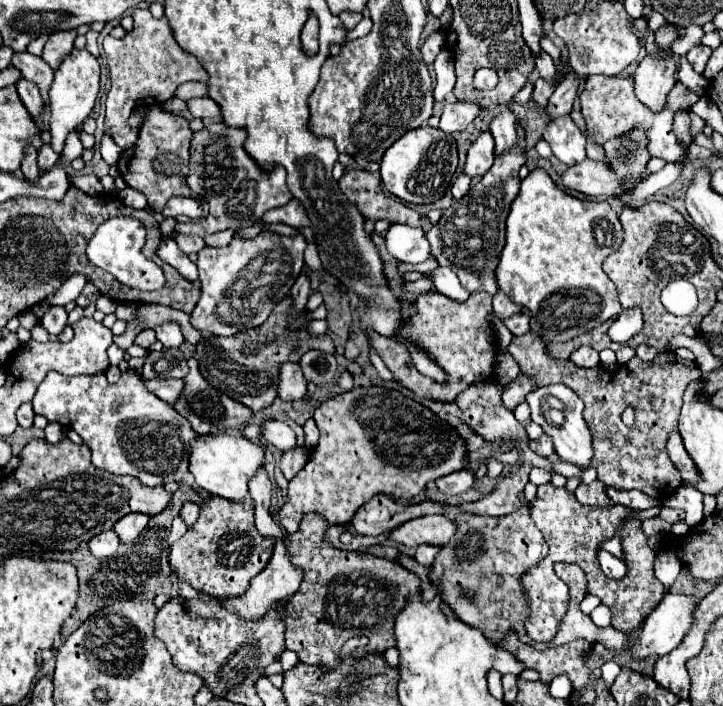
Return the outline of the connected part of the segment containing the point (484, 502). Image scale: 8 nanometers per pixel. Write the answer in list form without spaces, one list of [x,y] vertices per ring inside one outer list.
[[[523,463],[513,473],[503,477],[495,485],[493,493],[489,493],[487,497],[483,497],[479,501],[463,503],[461,507],[467,513],[475,513],[475,515],[507,515],[507,513],[513,513],[515,509],[525,505],[523,487],[529,481],[529,471],[531,471],[531,465]]]

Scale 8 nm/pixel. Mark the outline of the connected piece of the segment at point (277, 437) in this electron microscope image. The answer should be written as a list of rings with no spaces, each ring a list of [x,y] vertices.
[[[269,419],[269,421],[261,423],[261,433],[263,433],[265,441],[271,443],[273,447],[277,447],[279,451],[287,451],[287,449],[297,445],[295,443],[295,433],[283,421]]]

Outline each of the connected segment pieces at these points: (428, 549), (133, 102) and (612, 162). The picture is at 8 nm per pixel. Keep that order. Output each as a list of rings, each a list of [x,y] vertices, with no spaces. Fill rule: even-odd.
[[[421,545],[421,547],[417,547],[413,559],[415,559],[419,565],[429,567],[429,565],[433,563],[433,559],[435,559],[437,553],[439,553],[439,547],[435,547],[435,545]]]
[[[135,9],[131,17],[135,19],[131,33],[127,33],[123,39],[103,39],[107,65],[111,69],[111,89],[105,103],[105,127],[122,150],[132,148],[138,139],[138,130],[127,123],[133,109],[161,105],[163,101],[171,99],[175,89],[185,81],[209,79],[201,63],[177,45],[167,25],[167,17],[155,19],[149,9]]]
[[[631,131],[631,135],[625,135],[623,139],[609,139],[603,149],[605,163],[619,175],[619,179],[627,179],[627,175],[645,175],[651,155],[643,131]]]

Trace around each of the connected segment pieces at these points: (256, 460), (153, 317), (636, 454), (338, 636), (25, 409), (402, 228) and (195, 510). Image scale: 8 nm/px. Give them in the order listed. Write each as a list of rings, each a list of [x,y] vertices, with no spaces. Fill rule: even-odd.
[[[199,435],[199,439],[191,443],[189,473],[195,477],[195,483],[213,497],[243,501],[243,497],[247,495],[247,483],[261,465],[263,447],[241,435]]]
[[[147,303],[147,305],[139,305],[137,307],[137,313],[135,317],[127,323],[127,329],[123,335],[115,335],[115,343],[121,347],[121,349],[129,349],[135,341],[135,337],[141,333],[141,329],[155,329],[157,325],[165,323],[165,321],[177,321],[183,329],[183,335],[185,339],[191,343],[191,345],[197,345],[201,341],[201,333],[197,329],[191,327],[189,323],[189,315],[187,313],[181,313],[181,311],[175,311],[171,307],[165,307],[165,305],[153,305],[153,303]]]
[[[531,331],[521,337],[513,337],[507,351],[515,357],[521,371],[537,381],[537,387],[563,383],[585,403],[583,417],[593,433],[593,467],[597,469],[601,483],[615,489],[639,489],[659,501],[677,491],[681,477],[679,471],[675,471],[675,465],[669,461],[665,441],[669,431],[677,427],[687,383],[701,377],[701,371],[693,361],[681,359],[673,351],[665,351],[651,363],[633,357],[629,363],[615,369],[585,369],[575,367],[571,361],[551,359],[551,355],[547,355],[547,345]],[[627,407],[635,409],[633,427],[627,427],[621,421],[621,413]]]
[[[309,513],[303,517],[297,533],[283,537],[291,563],[303,571],[303,581],[299,591],[281,607],[281,613],[285,615],[285,649],[295,651],[301,663],[315,665],[321,671],[335,671],[339,667],[341,645],[353,635],[369,637],[369,647],[359,651],[357,657],[363,657],[365,653],[383,653],[385,649],[395,647],[393,619],[403,609],[407,595],[419,591],[421,587],[421,581],[415,573],[403,569],[401,565],[389,559],[377,557],[367,551],[359,551],[359,553],[341,551],[341,549],[335,549],[331,543],[325,543],[323,538],[328,528],[328,523],[323,517]]]
[[[23,403],[23,405],[19,407],[19,411],[17,411],[17,421],[19,421],[19,425],[21,425],[23,429],[33,427],[33,417],[35,417],[33,405],[31,405],[31,403]]]
[[[391,225],[387,235],[387,249],[389,253],[403,263],[423,263],[429,255],[429,241],[421,227],[407,227],[407,225]]]
[[[185,503],[183,509],[180,511],[181,519],[185,521],[187,529],[197,521],[197,515],[200,513],[200,507],[197,507],[195,503]]]

